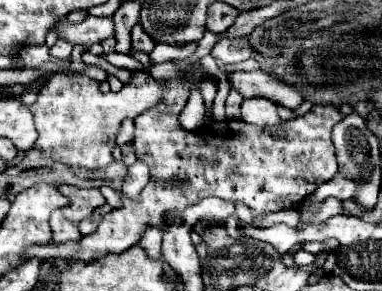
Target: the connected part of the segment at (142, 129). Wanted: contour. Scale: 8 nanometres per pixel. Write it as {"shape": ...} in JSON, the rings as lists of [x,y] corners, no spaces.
{"shape":[[[164,87],[162,105],[158,105],[150,111],[144,111],[142,115],[138,115],[134,119],[136,133],[134,133],[132,145],[134,145],[136,157],[140,161],[144,161],[146,165],[150,165],[150,171],[152,171],[152,179],[142,189],[138,201],[130,201],[124,197],[122,205],[118,209],[114,209],[112,213],[108,213],[94,233],[82,237],[80,241],[50,243],[46,247],[32,247],[30,257],[42,257],[42,259],[50,259],[50,257],[72,259],[72,257],[76,257],[82,261],[90,261],[90,259],[98,259],[100,255],[122,253],[140,241],[140,237],[148,225],[162,227],[166,213],[182,215],[182,211],[188,205],[192,205],[198,199],[208,197],[208,195],[214,195],[214,197],[220,197],[220,199],[226,199],[232,203],[242,201],[254,211],[254,215],[290,209],[290,207],[298,205],[300,201],[304,201],[306,195],[314,193],[320,183],[326,183],[328,179],[332,179],[338,171],[334,145],[330,141],[332,127],[338,123],[338,119],[342,119],[342,115],[338,113],[336,107],[314,105],[306,115],[296,117],[292,121],[282,121],[276,127],[276,133],[286,133],[288,139],[284,141],[284,139],[276,139],[274,135],[270,135],[268,129],[262,129],[258,125],[250,125],[244,121],[222,121],[222,123],[214,121],[208,127],[204,127],[204,133],[184,131],[178,123],[178,115],[184,109],[186,101],[188,101],[188,95],[186,95],[186,91],[182,91],[182,87]]]}

